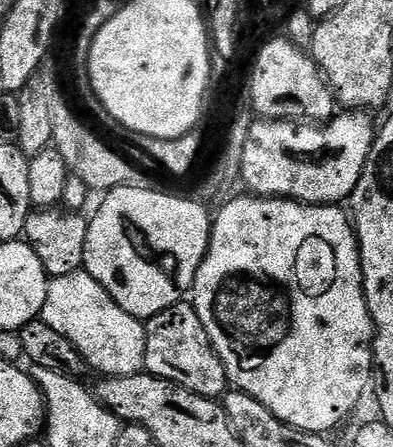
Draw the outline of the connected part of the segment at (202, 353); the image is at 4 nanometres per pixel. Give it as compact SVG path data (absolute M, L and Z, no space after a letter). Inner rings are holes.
M189 301L177 302L172 308L160 312L145 323L146 365L145 373L180 384L205 398L217 399L228 390L224 364L200 324L200 316ZM219 394L219 395L218 395Z

